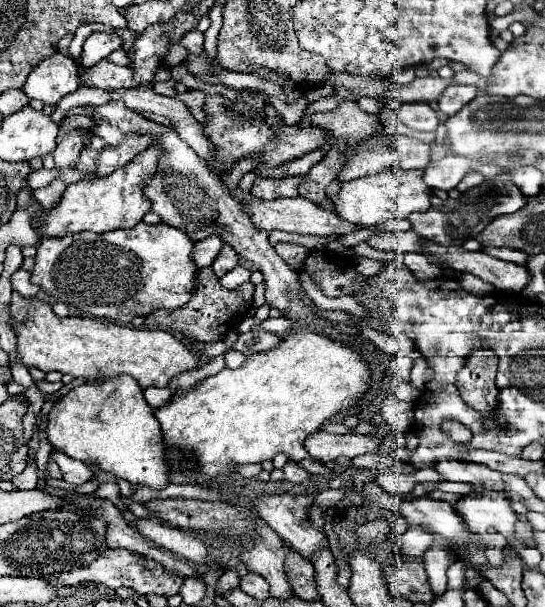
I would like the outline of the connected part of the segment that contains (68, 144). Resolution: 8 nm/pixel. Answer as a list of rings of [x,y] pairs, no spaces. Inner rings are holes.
[[[76,129],[70,131],[70,133],[66,133],[64,139],[58,143],[58,147],[54,149],[56,169],[76,167],[82,149],[84,149],[84,147],[82,147],[82,133],[76,131]]]

